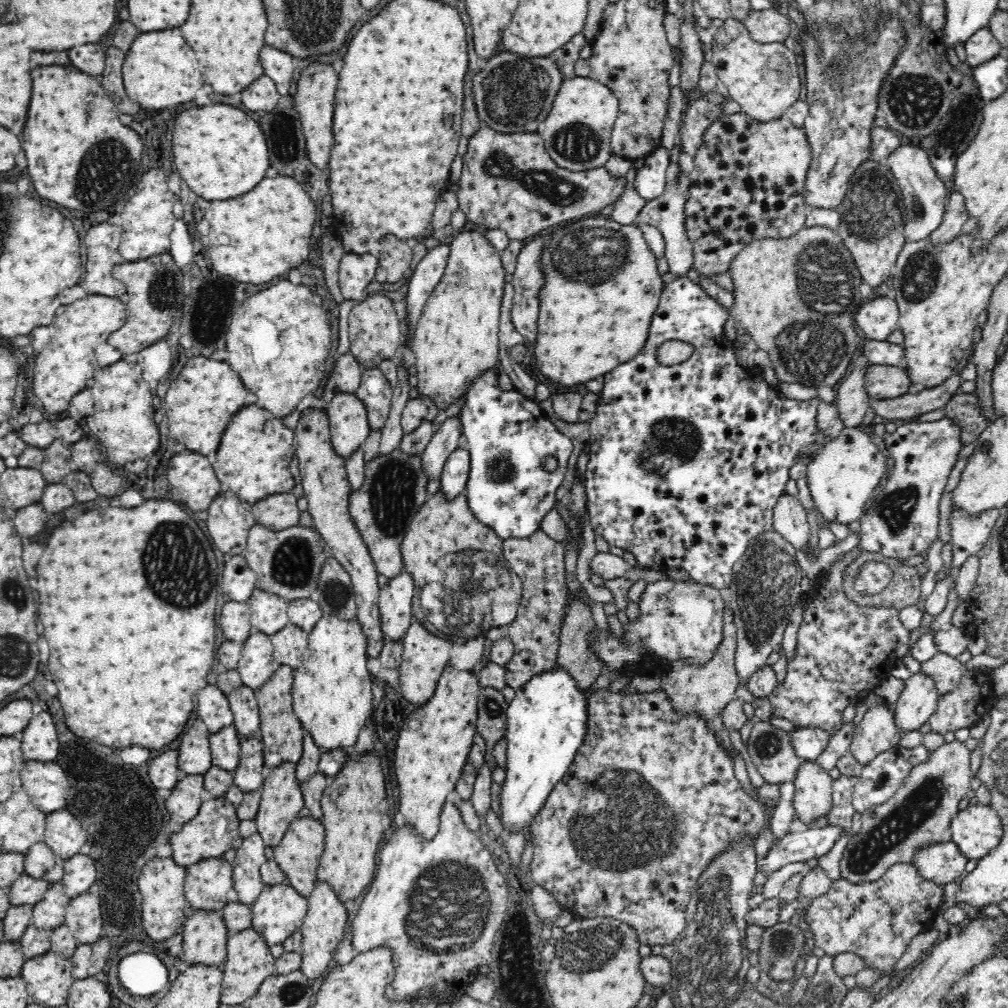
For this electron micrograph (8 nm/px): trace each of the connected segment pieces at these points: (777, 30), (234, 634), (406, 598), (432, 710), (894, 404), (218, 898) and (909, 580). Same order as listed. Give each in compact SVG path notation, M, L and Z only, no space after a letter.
M770 6L766 10L751 10L743 20L751 37L760 44L784 43L791 36L790 28L793 25L790 17L779 13Z
M226 600L218 618L227 641L244 643L252 632L251 611L247 601Z
M403 570L380 588L378 604L385 639L402 641L413 624L414 587L414 579Z
M447 665L438 680L434 696L408 715L400 732L394 758L400 788L400 814L404 816L404 824L412 825L424 840L430 840L438 832L442 807L447 799L454 795L456 783L468 761L473 738L477 733L478 696L481 694L481 688L479 678L472 671L457 670L456 667Z
M955 371L942 384L930 388L921 388L892 399L871 399L870 413L882 417L882 420L898 423L914 420L922 414L944 408L963 381L960 372Z
M222 857L200 860L185 867L184 894L194 910L220 912L228 904L228 890L233 887L233 866Z
M894 564L890 565L893 570L892 580L882 592L862 596L861 594L852 594L850 599L856 600L859 605L866 607L891 608L894 606L896 611L900 612L904 608L915 606L920 597L920 574L916 567L910 565Z

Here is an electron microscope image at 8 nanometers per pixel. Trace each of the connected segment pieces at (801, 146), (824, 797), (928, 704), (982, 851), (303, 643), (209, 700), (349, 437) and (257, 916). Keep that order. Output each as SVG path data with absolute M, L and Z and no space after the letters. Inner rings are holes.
M744 112L723 114L704 134L702 145L694 155L694 170L690 172L690 198L684 204L685 229L694 251L696 271L710 280L730 274L734 258L752 240L790 238L804 228L811 209L806 205L806 176L812 153L807 135L797 128L786 112L780 118L760 122Z
M807 761L800 764L794 778L794 808L797 818L810 827L830 812L833 804L832 779L828 771Z
M925 672L914 674L905 681L905 688L894 706L894 721L902 734L929 722L936 712L941 695L935 681Z
M968 805L951 822L951 841L967 860L984 858L1000 844L1002 836L1001 818L990 805Z
M288 624L276 635L270 637L273 645L273 658L277 664L298 669L304 660L304 652L308 647L308 633L304 629Z
M216 684L198 692L198 716L204 720L211 734L232 726L233 712L225 692Z
M337 391L324 409L329 420L332 446L341 458L350 458L368 438L371 428L363 402L352 392Z
M266 884L258 899L249 906L251 928L272 946L300 931L308 908L308 900L292 885Z

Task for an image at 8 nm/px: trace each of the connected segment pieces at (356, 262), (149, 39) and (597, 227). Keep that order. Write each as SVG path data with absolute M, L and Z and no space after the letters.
M346 254L339 265L339 285L348 304L363 301L372 287L380 258L371 254Z
M176 30L140 34L124 60L122 74L128 96L148 110L162 110L172 104L190 102L204 86L198 58Z
M590 215L564 221L556 225L554 230L544 229L535 238L545 242L540 257L544 284L539 292L540 318L534 348L539 373L552 382L567 387L576 386L605 375L616 365L636 356L646 342L652 316L664 288L664 278L658 273L657 258L648 247L638 224L623 225L608 216Z

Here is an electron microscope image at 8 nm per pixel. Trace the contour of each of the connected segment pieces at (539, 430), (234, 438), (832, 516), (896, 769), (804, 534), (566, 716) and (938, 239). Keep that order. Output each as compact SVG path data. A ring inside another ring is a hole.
M498 366L482 372L462 396L465 397L466 404L462 406L458 417L462 424L462 432L468 440L466 450L471 458L471 469L464 495L473 515L502 540L528 538L540 529L544 516L554 508L556 490L564 483L564 476L568 472L572 440L556 429L554 423L542 413L538 403L515 389L506 391L498 388L497 378L500 373ZM549 455L558 460L558 467L554 472L544 471L542 467L542 461Z
M246 406L242 408L228 424L228 428L224 430L224 438L220 442L220 452L210 454L210 462L222 482L222 490L226 492L232 490L234 494L240 496L240 500L254 504L270 495L292 493L292 489L296 484L301 483L300 467L296 451L294 450L294 430L284 426L284 422L280 418L274 418L270 412L258 408L258 406Z
M845 427L808 464L806 478L814 510L830 522L856 525L866 502L873 496L886 470L886 451L880 451L870 435L856 427Z
M922 744L916 746L916 748L910 748L910 750L897 745L894 748L890 748L888 752L878 754L872 763L862 769L861 775L858 777L860 782L854 786L852 800L855 812L862 814L864 811L868 810L868 808L872 808L872 806L884 804L890 796L896 794L898 786L902 786L902 782L910 776L912 767L928 762L929 756L929 751L926 749L926 746Z
M786 493L778 498L773 510L773 528L797 550L808 546L810 524L806 519L806 509L798 496Z
M556 664L552 670L532 676L524 686L515 691L516 696L507 706L507 728L504 736L507 740L507 763L504 768L506 777L501 784L501 814L498 816L506 836L516 831L528 833L532 817L536 816L548 798L548 793L574 762L588 728L588 703L584 699L586 691L579 690L575 677L564 667Z
M954 191L947 199L947 210L940 226L932 232L928 239L932 243L945 243L951 241L955 236L958 236L970 220L970 214L966 209L966 202L964 196L960 192Z

